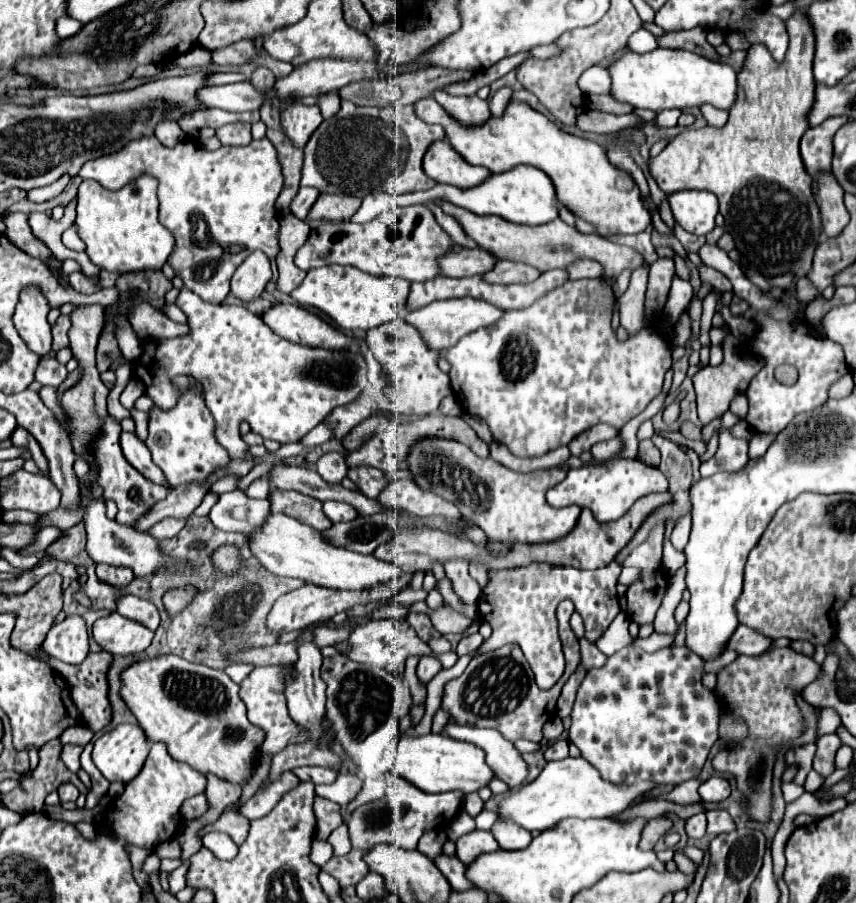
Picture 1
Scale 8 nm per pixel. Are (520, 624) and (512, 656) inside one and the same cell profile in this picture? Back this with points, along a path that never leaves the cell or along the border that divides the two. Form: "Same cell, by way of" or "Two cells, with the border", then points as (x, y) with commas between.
Two cells, with the border (479, 652), (493, 651), (507, 644), (519, 645), (527, 662), (530, 664), (537, 686), (539, 686)

